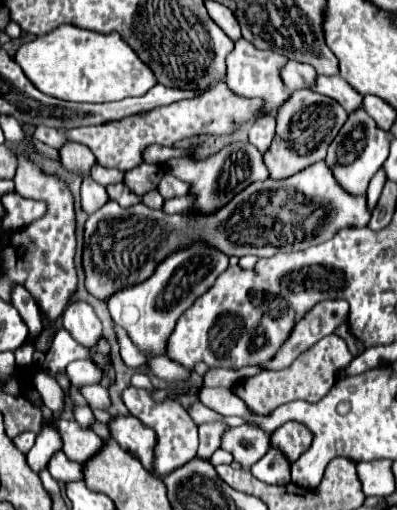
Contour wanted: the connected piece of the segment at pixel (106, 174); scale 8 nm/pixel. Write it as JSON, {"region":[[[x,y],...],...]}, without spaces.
{"region":[[[93,164],[91,176],[93,176],[93,180],[97,180],[99,184],[107,186],[107,184],[113,184],[113,182],[123,182],[125,172],[115,170],[115,168],[105,168],[105,166],[101,166],[101,164]]]}

